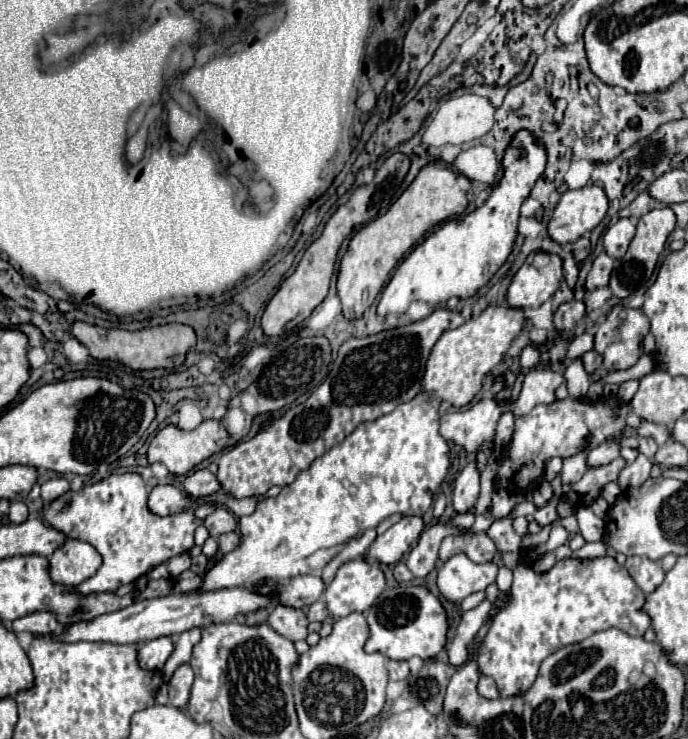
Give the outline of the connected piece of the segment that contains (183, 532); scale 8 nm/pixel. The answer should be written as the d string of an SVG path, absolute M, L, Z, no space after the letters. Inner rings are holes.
M112 474L96 484L84 486L78 492L68 490L56 500L42 506L42 522L66 538L76 538L92 544L100 556L100 570L72 588L76 594L114 592L122 584L132 584L136 578L148 574L154 566L188 552L194 546L194 530L202 524L194 512L178 516L156 516L148 510L148 486L140 474Z

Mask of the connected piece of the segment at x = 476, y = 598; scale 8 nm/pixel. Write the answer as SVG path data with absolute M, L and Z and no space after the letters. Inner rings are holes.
M478 591L467 596L461 603L460 609L465 612L477 606L477 603L480 603L485 599L485 592Z

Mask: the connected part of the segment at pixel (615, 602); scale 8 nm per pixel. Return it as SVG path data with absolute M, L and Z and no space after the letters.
M602 556L594 560L564 558L558 560L548 572L542 574L534 572L532 568L526 568L526 564L518 564L514 568L510 602L496 614L486 638L478 648L476 660L480 666L480 674L494 678L502 698L524 694L534 684L538 676L538 668L544 662L544 658L568 644L576 644L592 636L594 632L606 628L620 628L630 636L644 636L644 632L650 626L650 618L640 610L642 604L644 604L644 592L630 578L628 570L610 556Z

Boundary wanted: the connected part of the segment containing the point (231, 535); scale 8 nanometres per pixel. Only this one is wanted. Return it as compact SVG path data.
M228 532L228 534L222 534L222 536L218 538L218 548L220 548L222 554L226 554L226 552L234 550L234 548L238 546L238 542L240 542L238 532Z

